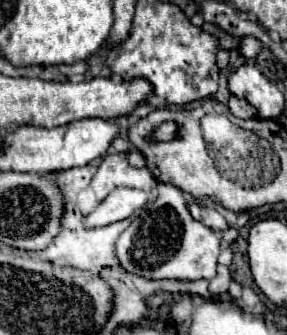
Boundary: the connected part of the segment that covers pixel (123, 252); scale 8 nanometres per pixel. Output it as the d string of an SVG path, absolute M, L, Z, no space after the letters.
M158 183L158 197L152 207L140 209L128 229L116 241L116 259L128 273L136 273L150 281L176 279L176 281L198 281L212 279L216 275L216 259L220 253L218 235L192 219L186 209L184 195L170 183Z

